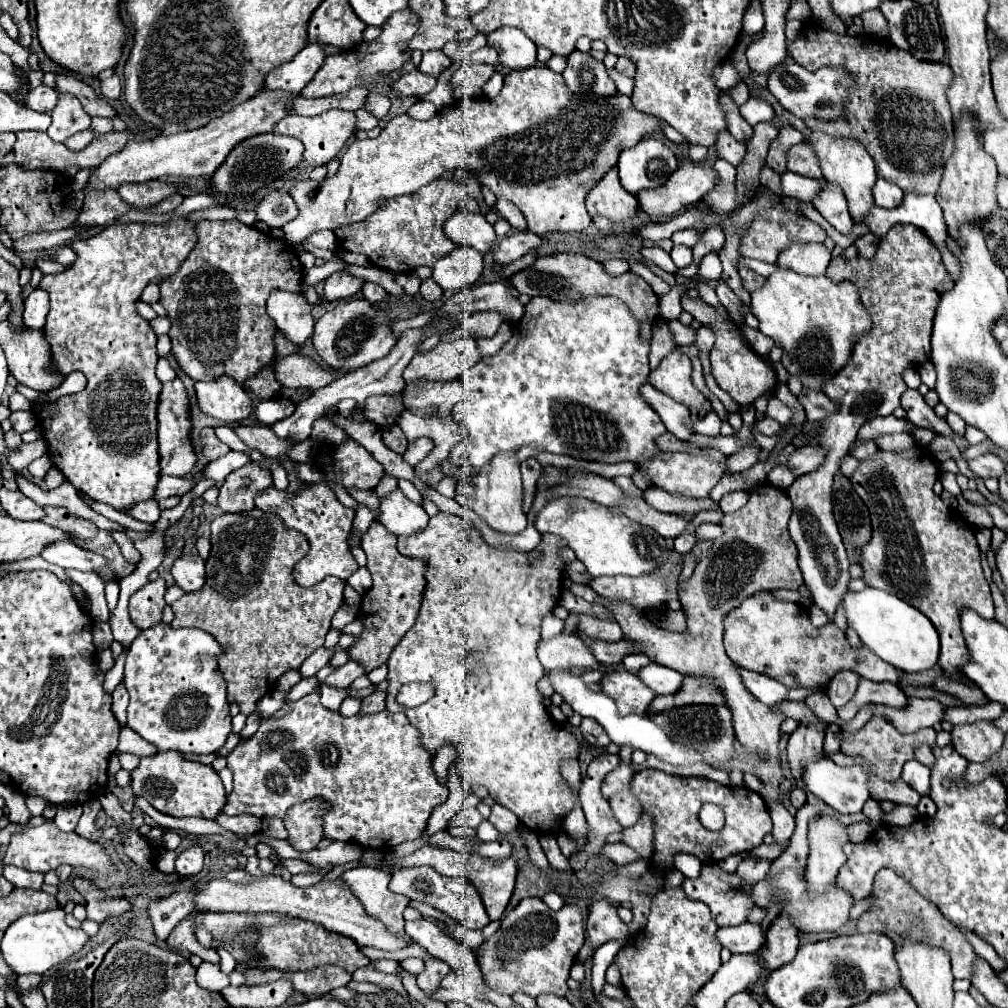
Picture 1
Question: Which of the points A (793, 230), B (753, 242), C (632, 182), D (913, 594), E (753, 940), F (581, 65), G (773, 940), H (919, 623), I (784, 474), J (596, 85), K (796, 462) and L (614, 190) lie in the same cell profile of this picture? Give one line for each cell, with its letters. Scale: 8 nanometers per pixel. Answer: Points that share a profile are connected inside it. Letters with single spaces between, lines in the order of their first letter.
A B
C
D
E
F J
G
H
I
K
L

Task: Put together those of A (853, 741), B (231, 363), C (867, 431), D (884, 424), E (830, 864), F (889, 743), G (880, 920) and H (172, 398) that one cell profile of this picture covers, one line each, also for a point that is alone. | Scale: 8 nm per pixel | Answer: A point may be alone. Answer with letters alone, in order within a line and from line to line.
A F
B
C D
E
G
H

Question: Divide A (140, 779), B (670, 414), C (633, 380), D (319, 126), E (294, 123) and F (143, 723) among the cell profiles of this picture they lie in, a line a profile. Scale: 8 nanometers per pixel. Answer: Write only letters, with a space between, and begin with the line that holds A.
A
B
C
D E
F

